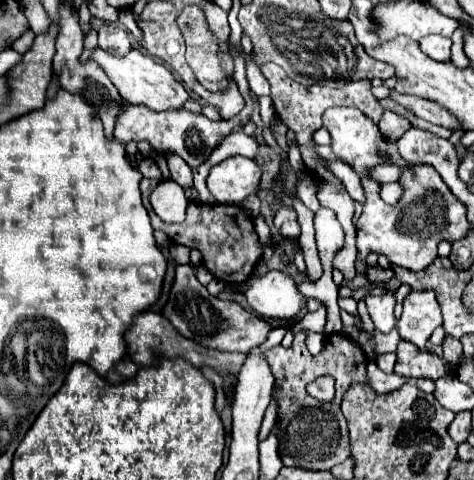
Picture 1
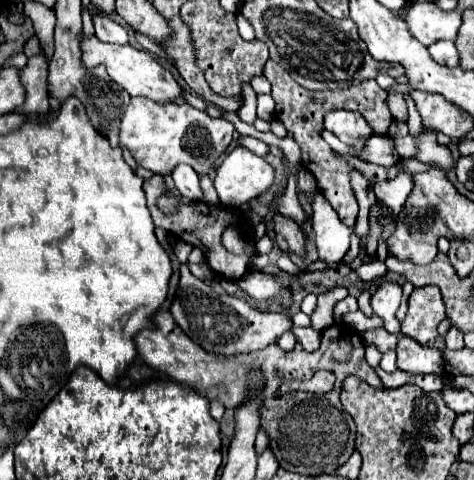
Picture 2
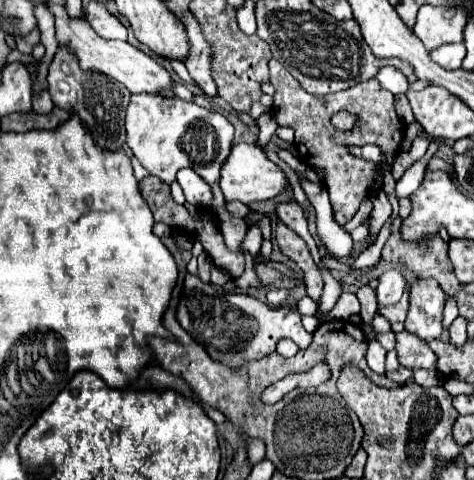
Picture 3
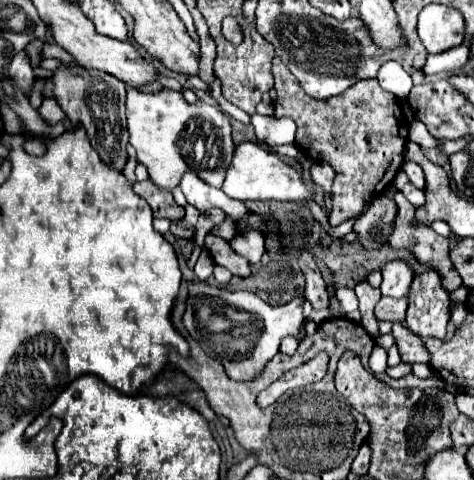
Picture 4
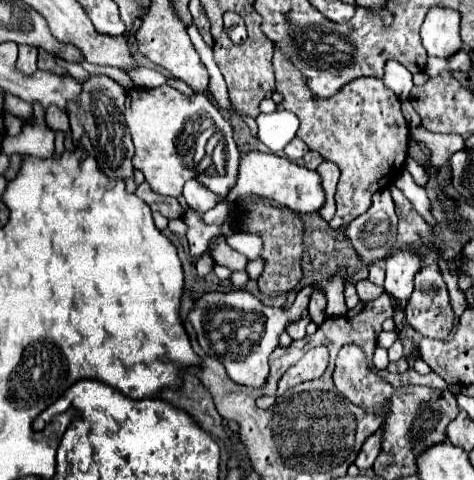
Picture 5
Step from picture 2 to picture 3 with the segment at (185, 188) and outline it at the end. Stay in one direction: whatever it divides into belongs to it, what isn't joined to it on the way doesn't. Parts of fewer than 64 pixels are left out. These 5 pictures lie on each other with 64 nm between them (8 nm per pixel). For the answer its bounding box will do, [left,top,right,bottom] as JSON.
[178,168,214,208]

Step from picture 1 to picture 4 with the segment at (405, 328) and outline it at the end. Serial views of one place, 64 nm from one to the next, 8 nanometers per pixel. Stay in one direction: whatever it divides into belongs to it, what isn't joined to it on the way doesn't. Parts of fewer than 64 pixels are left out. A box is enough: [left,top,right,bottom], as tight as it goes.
[406,270,450,338]

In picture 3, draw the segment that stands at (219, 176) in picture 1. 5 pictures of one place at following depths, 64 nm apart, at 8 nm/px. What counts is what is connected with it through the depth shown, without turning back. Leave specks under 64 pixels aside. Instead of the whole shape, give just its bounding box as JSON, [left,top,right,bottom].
[220,144,290,204]

